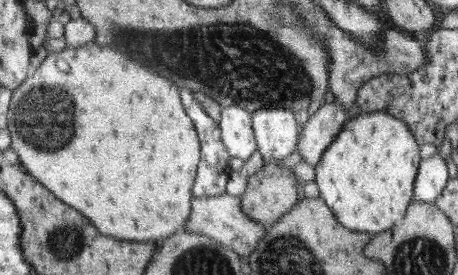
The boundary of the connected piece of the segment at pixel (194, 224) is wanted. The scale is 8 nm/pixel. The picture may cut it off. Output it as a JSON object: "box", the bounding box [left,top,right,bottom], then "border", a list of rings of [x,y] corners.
{"box":[183,193,269,256],"border":[[[227,193],[220,196],[192,197],[192,215],[188,223],[184,225],[183,231],[200,233],[211,239],[221,241],[223,245],[229,246],[241,255],[249,256],[256,249],[260,241],[264,239],[269,227],[261,225],[259,221],[253,221],[244,212],[241,197],[232,196]]]}

